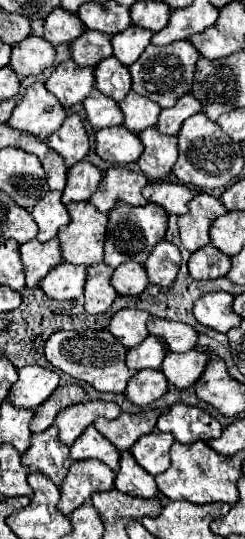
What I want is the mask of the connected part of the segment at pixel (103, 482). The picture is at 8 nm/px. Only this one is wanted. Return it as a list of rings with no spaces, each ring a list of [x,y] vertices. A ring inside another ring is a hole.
[[[81,460],[73,462],[69,474],[61,484],[61,500],[57,502],[57,510],[69,516],[75,506],[81,506],[89,500],[93,492],[103,492],[113,488],[115,472],[107,468],[99,460]]]

